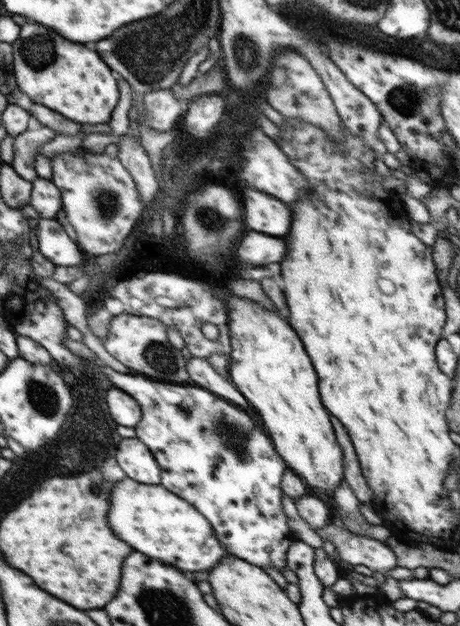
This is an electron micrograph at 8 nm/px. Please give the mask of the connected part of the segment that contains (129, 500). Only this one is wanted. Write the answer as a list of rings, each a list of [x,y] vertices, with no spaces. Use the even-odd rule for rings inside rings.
[[[132,478],[116,482],[110,492],[108,524],[112,532],[134,550],[186,572],[210,570],[222,556],[226,556],[226,550],[218,544],[208,519],[161,484],[150,486]]]

